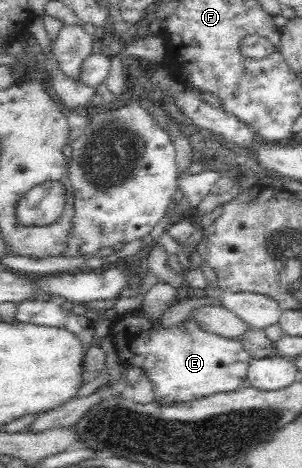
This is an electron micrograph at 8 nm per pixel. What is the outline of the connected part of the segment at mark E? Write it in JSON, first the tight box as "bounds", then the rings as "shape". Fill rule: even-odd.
{"bounds":[109,309,253,406],"shape":[[[139,309],[128,311],[121,316],[110,320],[109,335],[117,350],[120,364],[136,365],[142,370],[148,379],[152,381],[155,403],[160,406],[172,406],[172,404],[186,404],[200,400],[206,396],[212,396],[221,392],[232,392],[239,389],[240,384],[247,380],[247,370],[253,359],[243,345],[228,337],[206,332],[197,327],[197,324],[185,319],[177,326],[163,328],[159,321],[150,322]]]}

